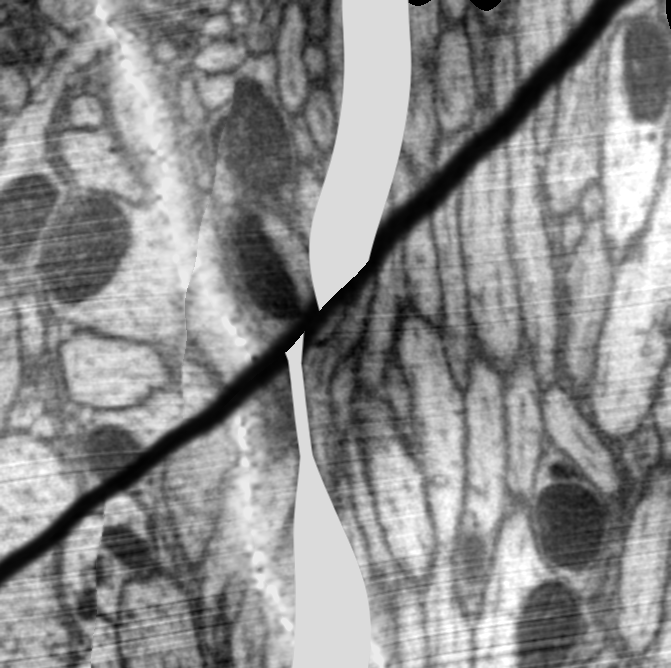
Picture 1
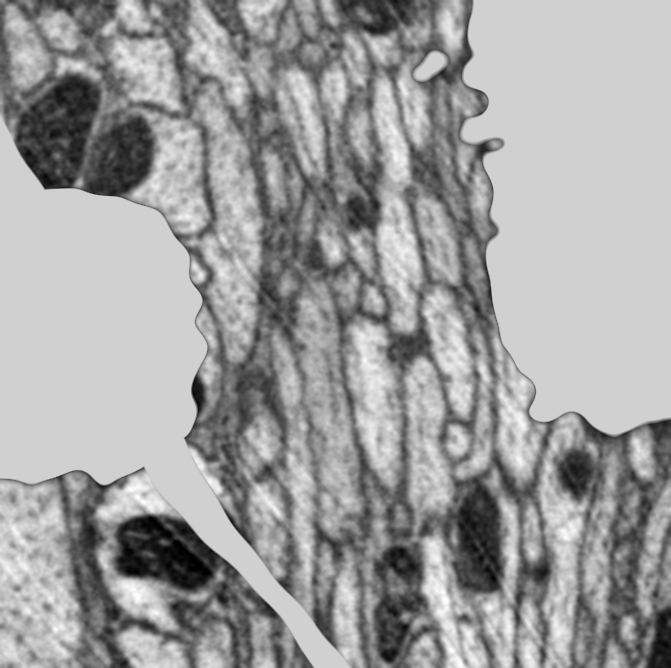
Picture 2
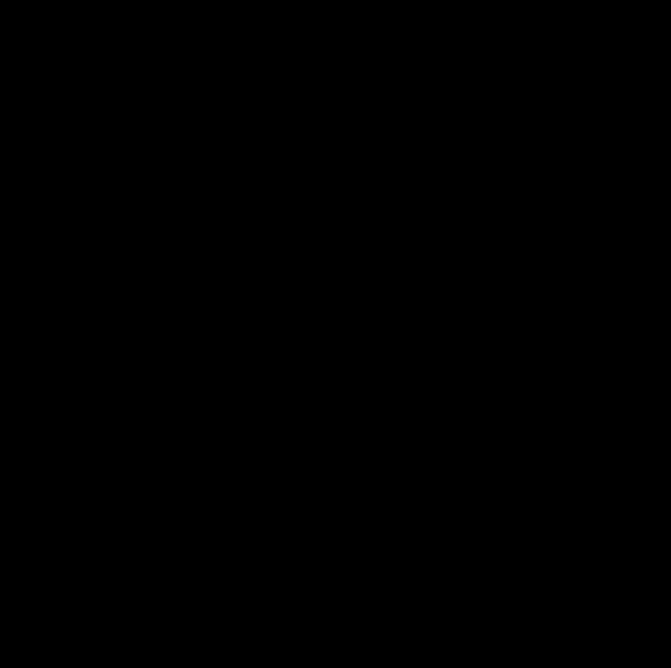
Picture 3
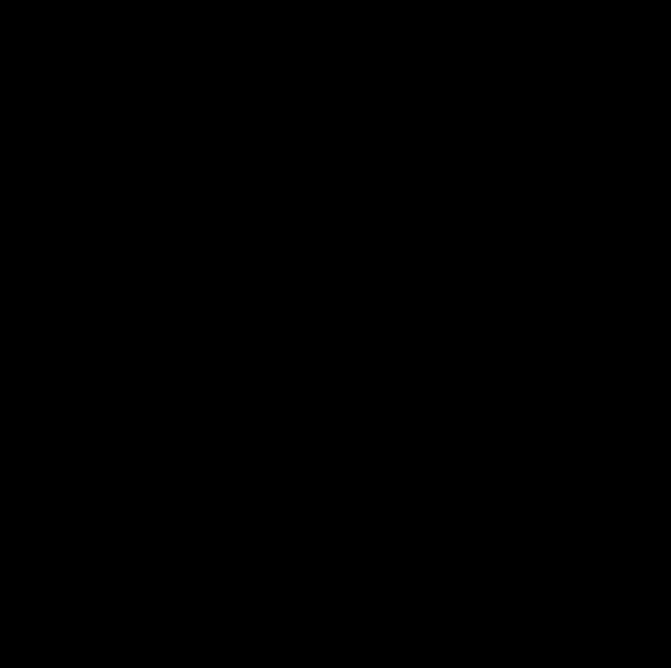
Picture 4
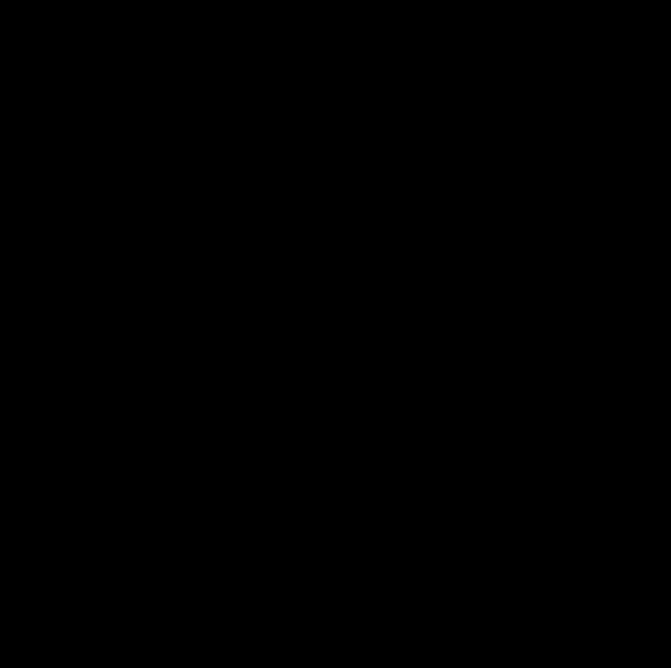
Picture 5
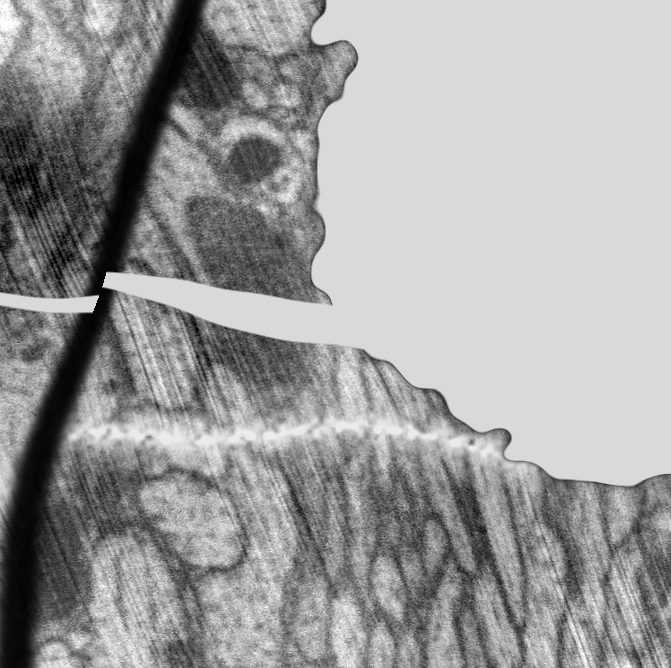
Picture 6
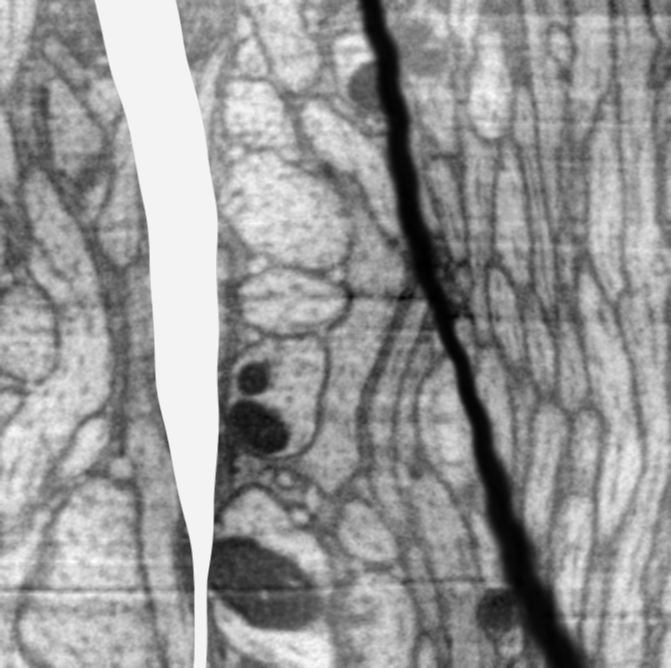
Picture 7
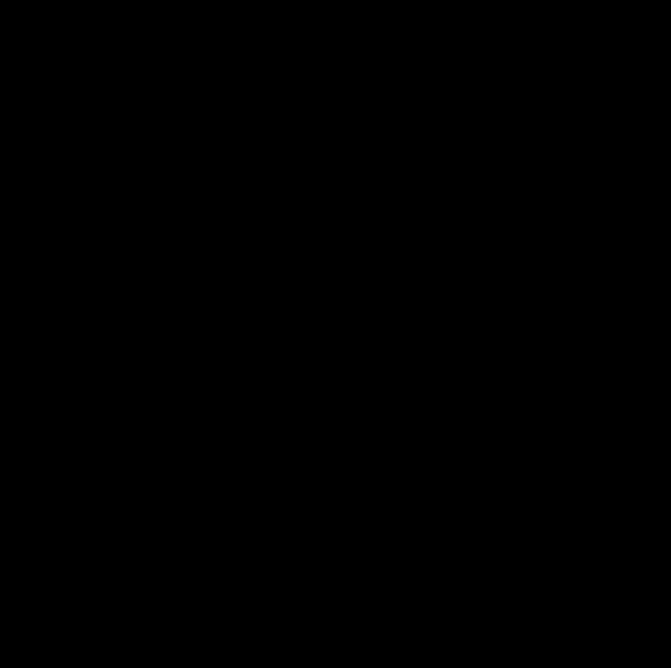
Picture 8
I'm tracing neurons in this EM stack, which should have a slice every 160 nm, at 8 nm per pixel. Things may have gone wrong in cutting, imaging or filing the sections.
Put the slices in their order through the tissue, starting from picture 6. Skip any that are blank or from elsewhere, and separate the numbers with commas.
6, 7, 2, 1

